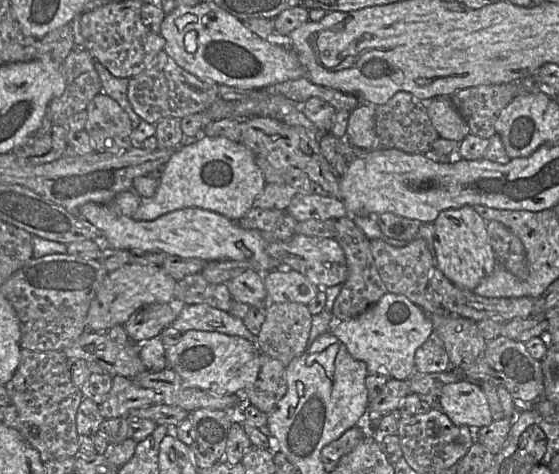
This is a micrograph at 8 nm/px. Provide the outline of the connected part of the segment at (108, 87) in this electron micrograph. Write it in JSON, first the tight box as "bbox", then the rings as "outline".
{"bbox":[95,61,142,129],"outline":[[[95,61],[95,69],[99,75],[102,92],[115,100],[122,110],[128,115],[132,129],[138,127],[142,121],[133,111],[128,100],[129,79],[113,76],[101,63]]]}

